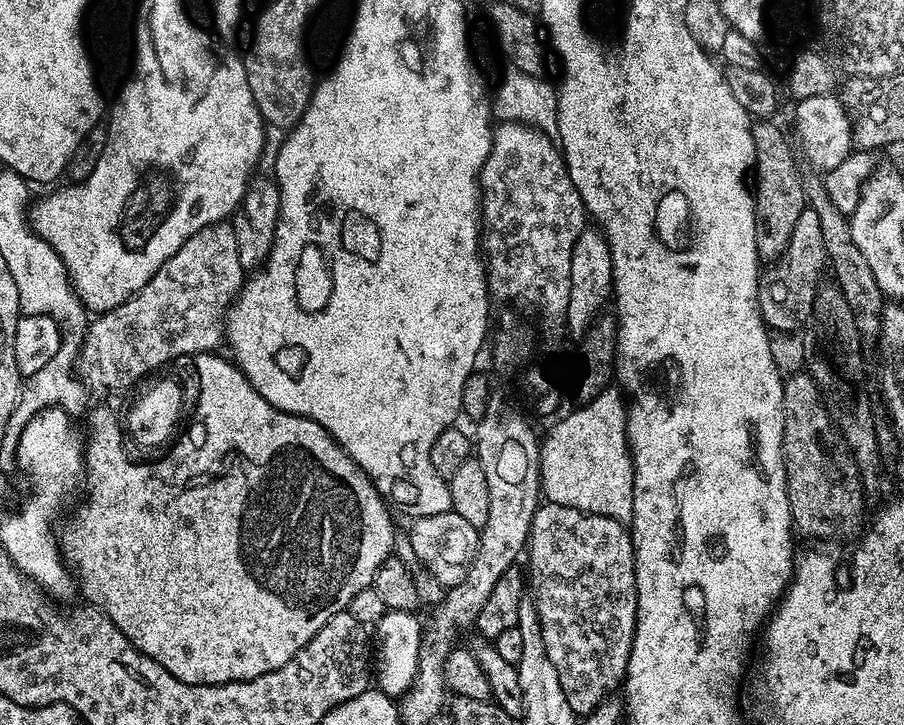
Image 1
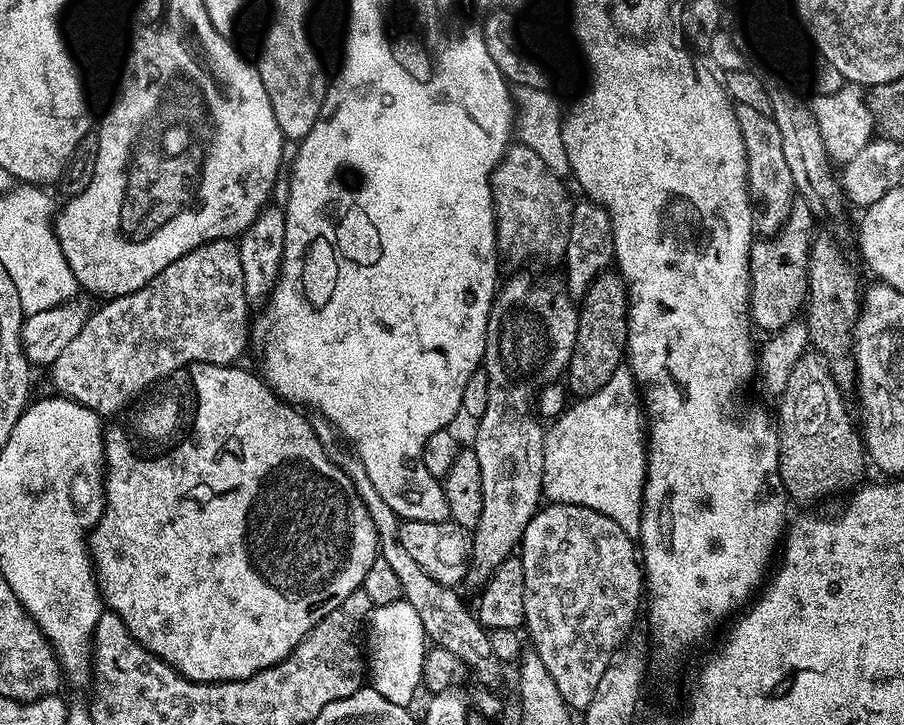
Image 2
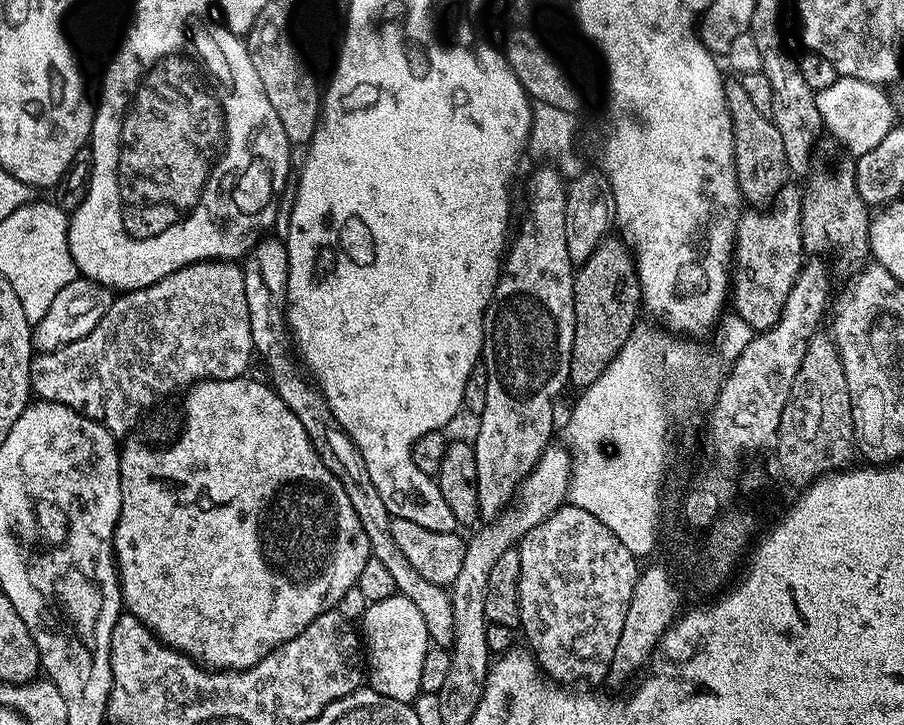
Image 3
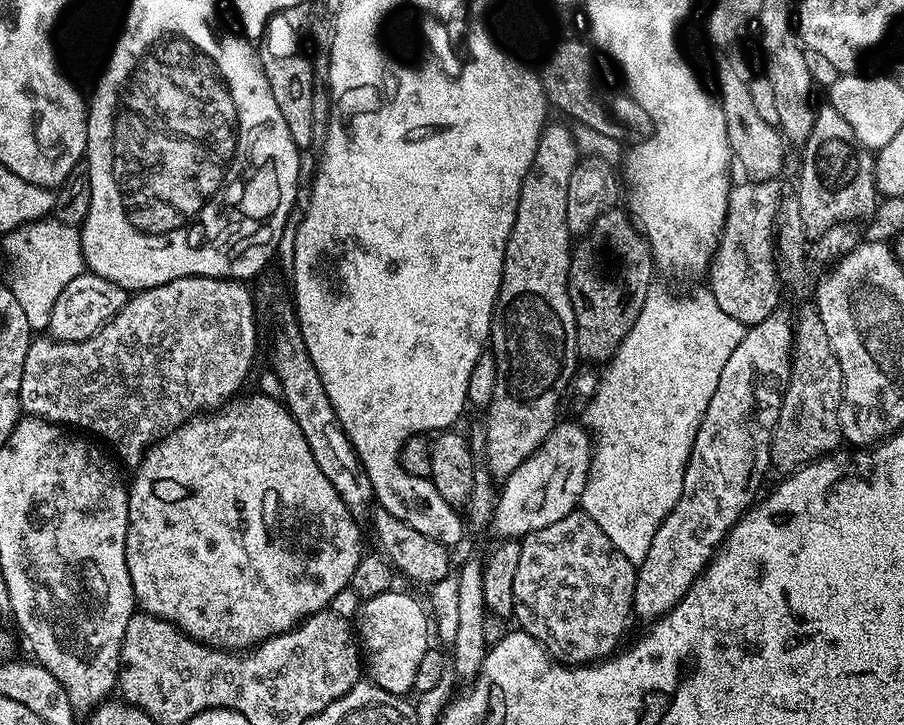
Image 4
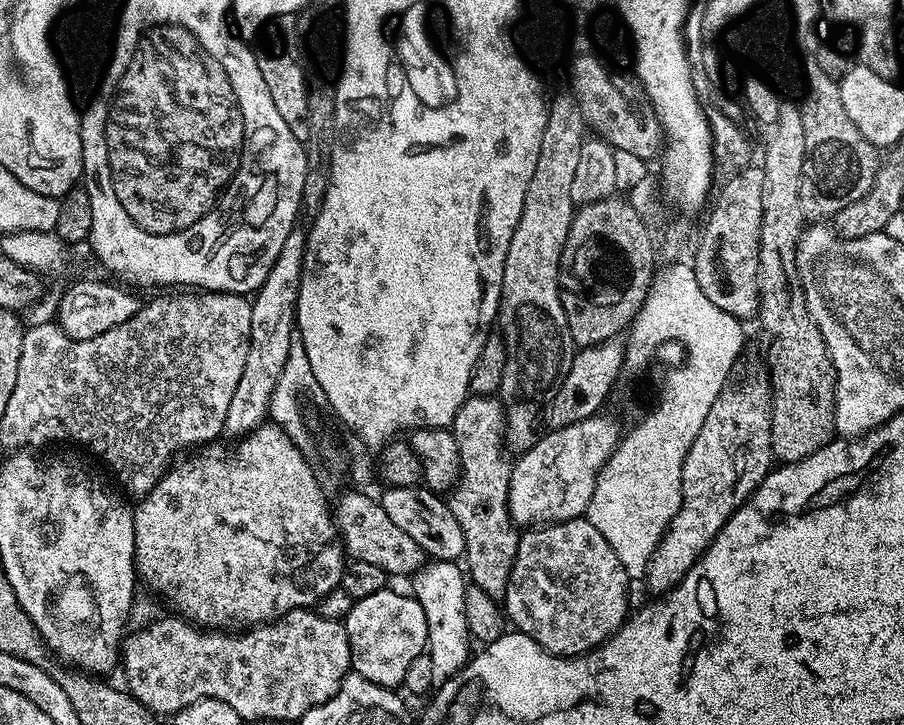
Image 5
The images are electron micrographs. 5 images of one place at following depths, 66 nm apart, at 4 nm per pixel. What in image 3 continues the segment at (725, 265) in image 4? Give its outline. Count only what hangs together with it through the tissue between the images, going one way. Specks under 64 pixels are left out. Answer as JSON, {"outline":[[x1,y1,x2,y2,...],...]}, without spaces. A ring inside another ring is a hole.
{"outline":[[788,182,767,210,745,211,736,227,730,304,736,315,757,333,775,326,806,259,800,225,802,192,793,184]]}

